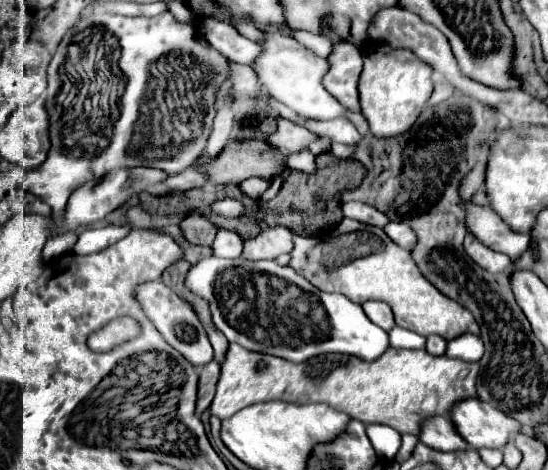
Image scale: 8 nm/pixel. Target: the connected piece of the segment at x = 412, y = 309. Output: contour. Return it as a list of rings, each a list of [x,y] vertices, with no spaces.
[[[343,219],[339,223],[337,231],[325,235],[325,239],[293,235],[293,249],[291,249],[289,255],[291,255],[289,267],[293,267],[301,277],[307,277],[307,281],[311,281],[311,285],[315,285],[319,291],[343,293],[345,297],[349,297],[351,301],[355,301],[359,305],[363,305],[365,301],[371,301],[371,299],[389,303],[389,307],[395,313],[395,323],[403,329],[415,331],[423,337],[427,337],[431,333],[437,333],[437,335],[445,337],[447,341],[451,341],[451,339],[455,339],[463,333],[479,333],[479,325],[477,325],[475,317],[471,315],[471,311],[465,309],[463,305],[459,305],[457,301],[451,301],[443,293],[439,293],[419,273],[415,261],[411,259],[411,253],[397,247],[379,227],[369,227],[369,225],[363,225],[363,223],[353,221],[353,219]]]

